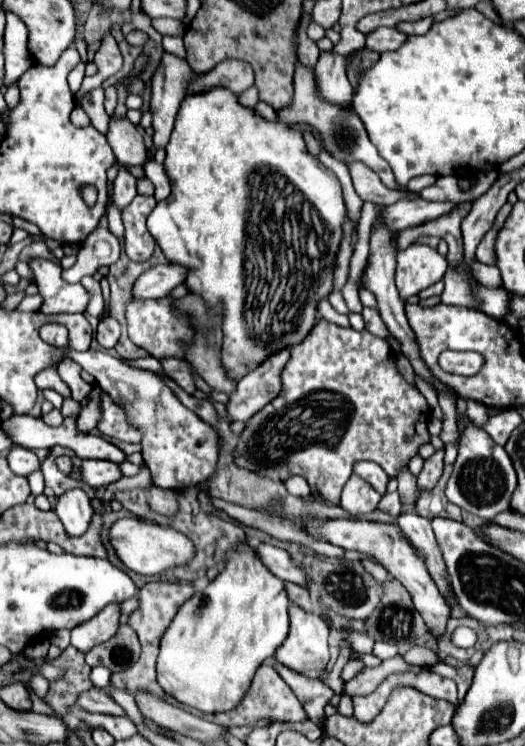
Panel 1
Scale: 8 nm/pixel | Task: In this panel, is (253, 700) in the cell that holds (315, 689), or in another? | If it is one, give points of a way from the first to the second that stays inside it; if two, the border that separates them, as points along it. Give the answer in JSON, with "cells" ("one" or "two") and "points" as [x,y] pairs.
{"cells":"two","points":[[271,661],[271,666],[274,666],[274,669],[276,669],[280,677],[288,684],[288,687],[292,689],[298,701],[303,705],[307,718]]}

